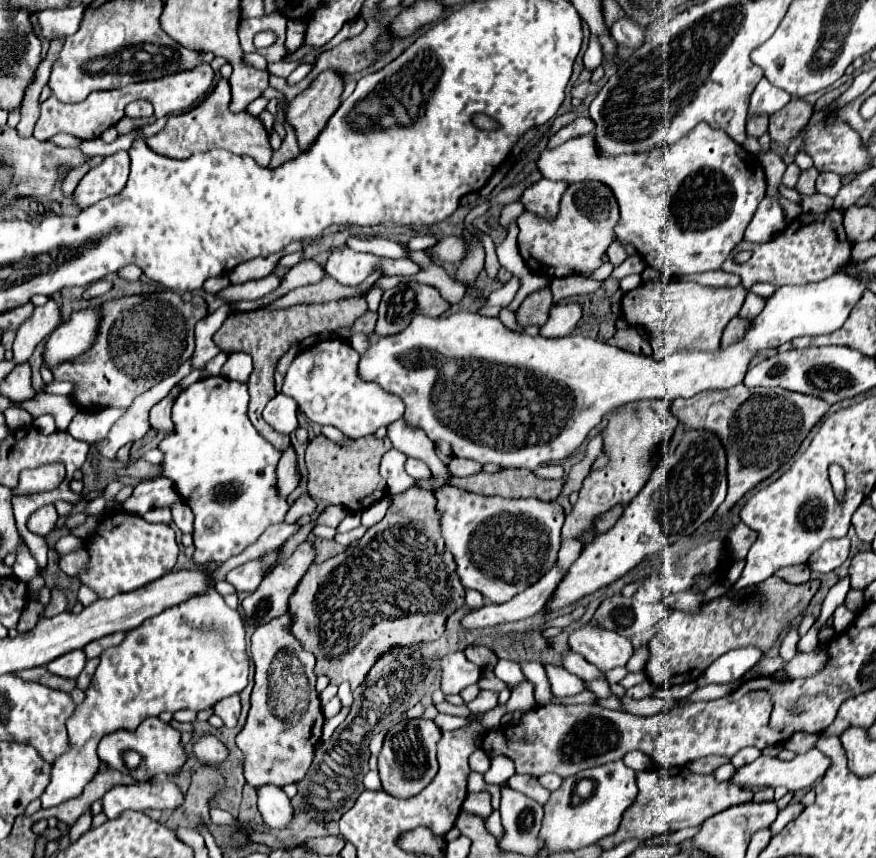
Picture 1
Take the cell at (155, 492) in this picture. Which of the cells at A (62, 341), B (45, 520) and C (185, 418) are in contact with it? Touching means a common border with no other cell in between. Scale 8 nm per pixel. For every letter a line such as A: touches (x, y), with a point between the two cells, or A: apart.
A: apart
B: apart
C: touches (173, 485)

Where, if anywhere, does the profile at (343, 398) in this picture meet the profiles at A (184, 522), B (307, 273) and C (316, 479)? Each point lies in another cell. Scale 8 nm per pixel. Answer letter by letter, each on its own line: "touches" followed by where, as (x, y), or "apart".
A: apart
B: apart
C: touches (360, 437)

